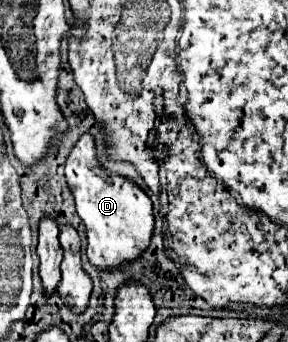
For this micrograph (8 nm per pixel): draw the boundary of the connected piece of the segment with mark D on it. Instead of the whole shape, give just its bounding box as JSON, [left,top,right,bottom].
[65,134,153,272]

